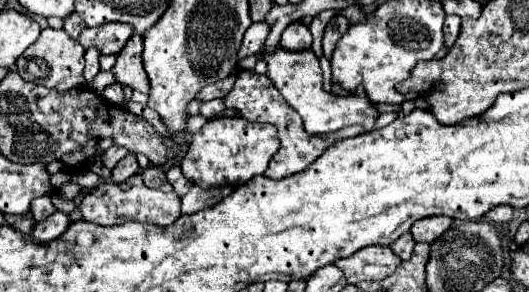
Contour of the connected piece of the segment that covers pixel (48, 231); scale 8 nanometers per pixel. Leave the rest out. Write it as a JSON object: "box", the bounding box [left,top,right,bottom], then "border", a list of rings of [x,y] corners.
{"box":[32,211,72,243],"border":[[[56,211],[56,213],[50,215],[48,219],[36,223],[36,227],[34,227],[34,231],[32,231],[32,237],[34,237],[36,241],[42,241],[42,243],[44,243],[44,241],[52,241],[52,239],[60,237],[60,235],[70,227],[70,223],[72,223],[72,217],[70,217],[70,215],[66,215],[66,213],[62,213],[62,211]]]}

